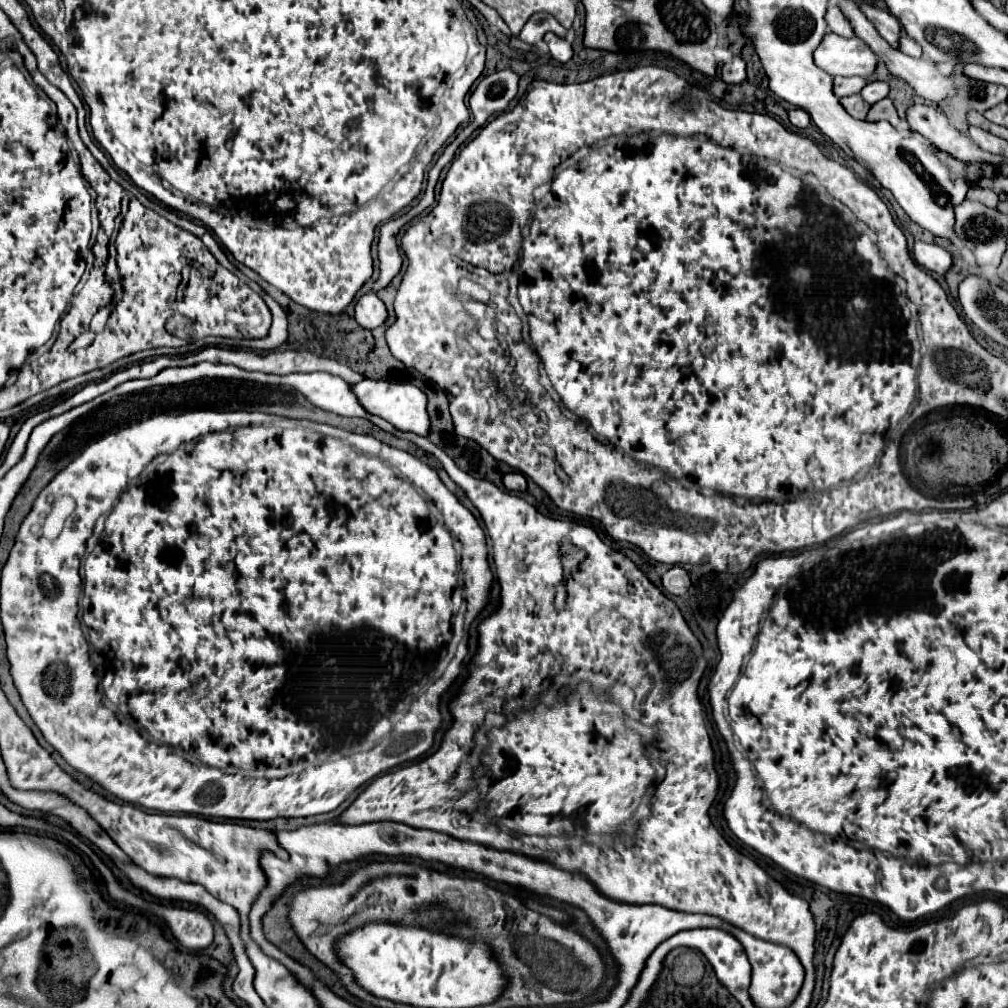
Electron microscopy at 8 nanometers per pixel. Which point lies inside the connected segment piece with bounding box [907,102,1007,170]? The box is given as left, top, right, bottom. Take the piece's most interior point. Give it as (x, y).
(932, 123)

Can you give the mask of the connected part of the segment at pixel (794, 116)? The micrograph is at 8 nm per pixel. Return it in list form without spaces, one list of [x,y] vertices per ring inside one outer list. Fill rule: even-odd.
[[[801,108],[789,110],[789,120],[791,120],[791,124],[797,126],[797,128],[807,128],[807,126],[811,124],[811,116],[809,116],[805,110],[801,110]]]

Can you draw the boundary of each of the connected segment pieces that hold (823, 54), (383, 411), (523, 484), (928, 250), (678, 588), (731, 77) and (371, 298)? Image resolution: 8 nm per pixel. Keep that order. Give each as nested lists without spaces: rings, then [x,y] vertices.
[[[825,34],[821,44],[815,48],[813,52],[815,64],[825,70],[831,76],[863,76],[869,78],[869,74],[875,70],[877,66],[877,56],[871,54],[871,50],[867,50],[867,46],[863,46],[863,42],[859,42],[859,38],[839,38],[837,34]]]
[[[363,378],[363,382],[353,384],[351,390],[355,390],[355,396],[359,398],[359,404],[363,404],[369,414],[375,414],[375,416],[391,422],[397,430],[407,430],[407,432],[415,432],[415,434],[423,434],[423,436],[429,434],[427,396],[417,386]]]
[[[509,472],[503,476],[503,484],[509,492],[525,492],[527,490],[527,480],[519,472]]]
[[[917,240],[915,246],[913,246],[913,256],[915,256],[917,264],[921,264],[929,272],[937,272],[941,276],[951,266],[951,254],[937,244],[927,244],[927,242]]]
[[[673,566],[669,568],[665,574],[663,574],[663,586],[669,594],[673,596],[683,596],[689,588],[691,588],[691,578],[689,578],[689,572],[681,566]]]
[[[735,56],[731,62],[723,64],[721,78],[727,84],[739,84],[739,82],[743,82],[745,80],[745,62],[743,62],[743,58]]]
[[[363,294],[355,304],[355,320],[367,330],[375,330],[387,320],[387,308],[377,294]]]

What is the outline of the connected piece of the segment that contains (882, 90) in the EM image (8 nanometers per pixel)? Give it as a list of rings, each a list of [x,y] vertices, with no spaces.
[[[879,80],[877,82],[869,82],[861,92],[863,100],[869,102],[869,104],[875,104],[875,102],[883,100],[887,94],[889,94],[889,84],[887,82],[879,82]]]

